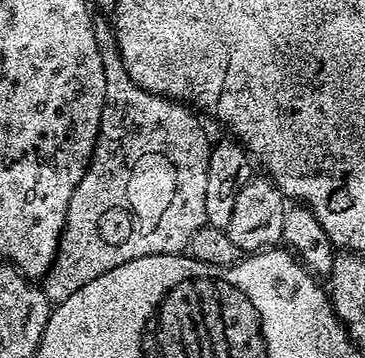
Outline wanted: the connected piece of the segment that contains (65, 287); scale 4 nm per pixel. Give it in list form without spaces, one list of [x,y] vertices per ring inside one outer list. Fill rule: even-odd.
[[[103,43],[100,51],[106,105],[102,111],[94,159],[68,206],[60,258],[55,259],[54,267],[44,277],[46,299],[54,304],[64,302],[64,298],[76,294],[80,286],[92,282],[92,278],[100,278],[100,274],[108,274],[108,270],[116,270],[116,266],[124,266],[124,262],[145,256],[172,256],[189,249],[191,238],[206,224],[204,190],[208,186],[212,140],[194,125],[189,116],[191,113],[183,105],[162,96],[153,96],[132,82],[118,55],[117,44]]]

